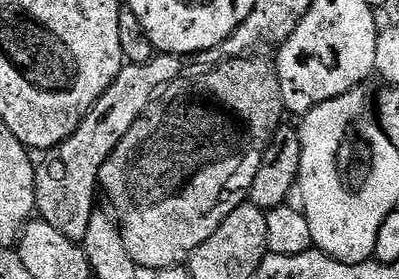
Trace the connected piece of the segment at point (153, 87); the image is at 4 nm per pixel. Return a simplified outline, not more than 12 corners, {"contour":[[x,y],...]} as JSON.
{"contour":[[181,58],[125,64],[36,165],[36,213],[80,243],[100,172],[182,76]]}

